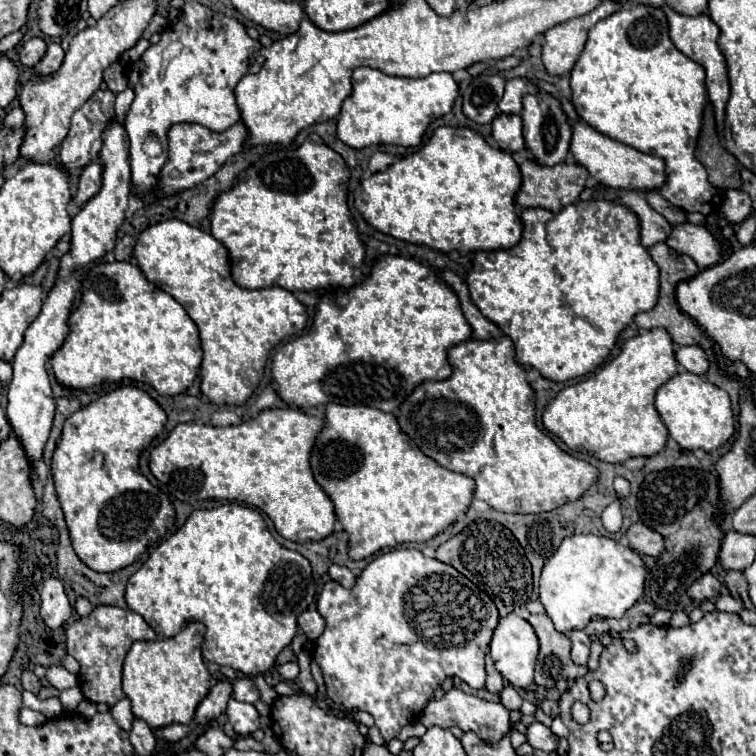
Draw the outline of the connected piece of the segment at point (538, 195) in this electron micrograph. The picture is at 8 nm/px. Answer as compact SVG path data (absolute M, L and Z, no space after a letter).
M527 160L519 168L521 168L523 180L521 180L521 188L515 196L515 202L521 208L545 208L551 212L559 212L561 208L577 202L579 194L585 188L585 182L587 182L587 170L579 164L557 164L553 168L545 168L545 166L535 164L533 160Z

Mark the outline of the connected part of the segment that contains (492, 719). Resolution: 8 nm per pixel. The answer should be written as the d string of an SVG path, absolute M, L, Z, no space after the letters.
M453 688L449 692L445 692L445 696L441 700L433 700L425 706L423 714L421 714L421 722L429 728L429 726L441 726L441 728L451 728L451 726L459 726L463 732L473 730L481 740L495 744L499 742L507 732L509 732L509 724L511 724L511 716L509 710L501 704L501 702L489 702L489 700L481 700L473 694L465 694L459 688Z

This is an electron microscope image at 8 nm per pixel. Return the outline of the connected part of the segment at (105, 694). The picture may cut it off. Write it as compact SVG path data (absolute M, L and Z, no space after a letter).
M97 606L87 618L77 620L67 626L67 654L71 654L79 664L79 688L87 700L93 704L105 702L113 706L125 694L121 690L121 666L131 644L137 640L155 640L153 628L133 610L123 610L117 606Z

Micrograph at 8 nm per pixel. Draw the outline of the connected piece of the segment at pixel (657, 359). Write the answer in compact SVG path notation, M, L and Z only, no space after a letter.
M663 328L647 330L627 340L621 346L621 352L613 360L603 364L595 372L595 376L589 376L573 386L563 388L555 396L555 400L545 408L541 418L543 426L555 436L559 436L571 450L583 448L587 452L593 452L593 456L603 462L623 462L633 456L655 456L665 448L667 428L661 422L653 400L657 388L675 374L677 374L677 360L675 360L675 346L671 336Z

